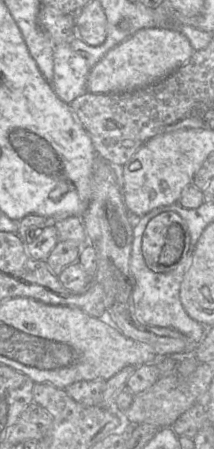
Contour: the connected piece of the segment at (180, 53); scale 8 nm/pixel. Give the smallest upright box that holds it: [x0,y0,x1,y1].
[87,28,193,94]

